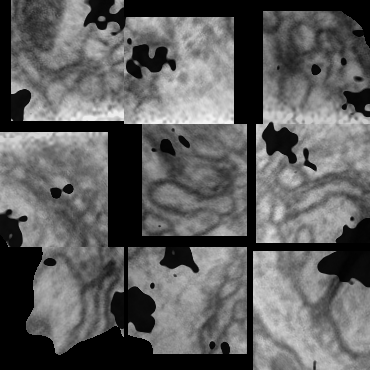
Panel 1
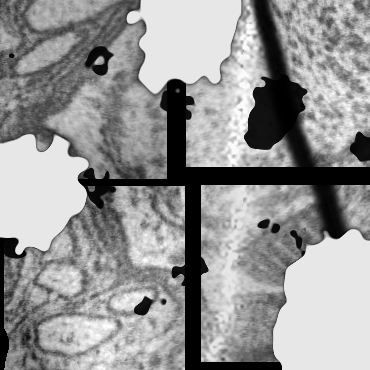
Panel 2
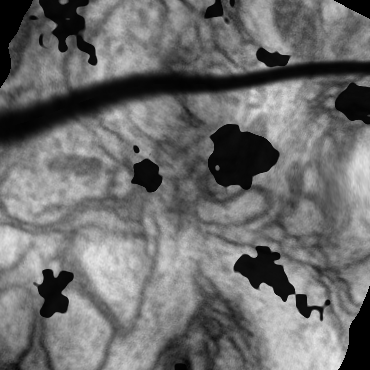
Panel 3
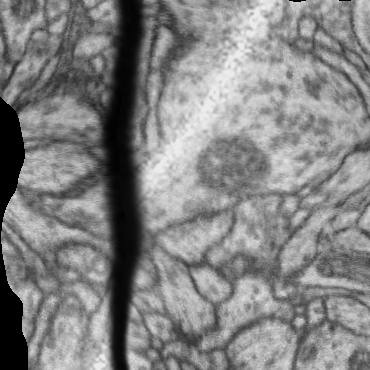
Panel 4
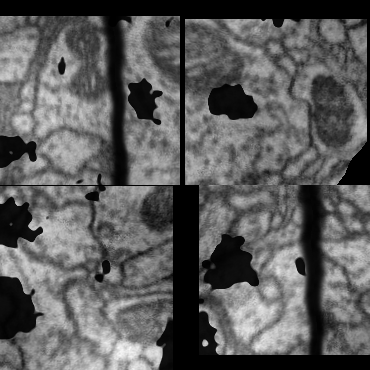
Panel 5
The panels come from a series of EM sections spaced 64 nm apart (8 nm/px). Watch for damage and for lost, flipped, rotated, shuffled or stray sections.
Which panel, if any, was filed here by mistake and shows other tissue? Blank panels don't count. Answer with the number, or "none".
2

